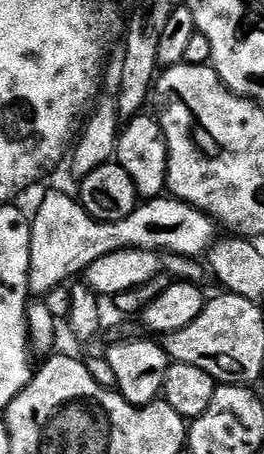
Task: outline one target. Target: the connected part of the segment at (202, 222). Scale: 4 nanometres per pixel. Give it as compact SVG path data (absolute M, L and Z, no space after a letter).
M48 193L40 210L30 221L30 271L28 279L33 294L46 295L56 289L72 272L83 274L98 259L107 253L131 246L134 249L150 249L178 253L184 257L200 257L215 246L218 240L218 225L193 205L178 201L171 195L161 195L137 204L126 221L101 223L86 212L79 200L67 197L64 193Z

